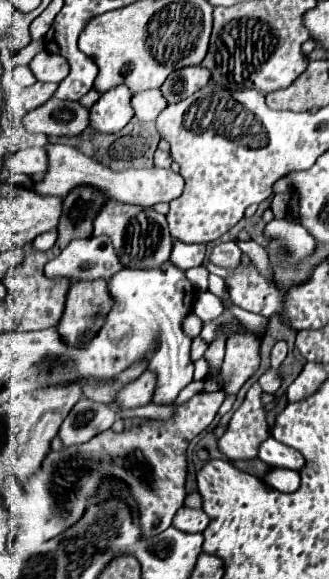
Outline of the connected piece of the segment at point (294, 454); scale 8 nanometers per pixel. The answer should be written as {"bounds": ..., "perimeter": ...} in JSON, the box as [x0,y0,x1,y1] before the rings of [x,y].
{"bounds":[259,437,305,471],"perimeter":[[[269,437],[261,447],[259,447],[259,457],[261,461],[273,465],[273,467],[287,467],[287,469],[295,469],[299,471],[301,465],[305,465],[305,459],[299,451],[279,443],[277,439]]]}

